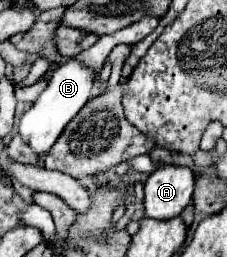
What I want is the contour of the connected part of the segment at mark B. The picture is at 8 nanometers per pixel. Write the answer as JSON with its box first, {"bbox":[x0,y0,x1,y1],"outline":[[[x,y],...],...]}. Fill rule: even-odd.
{"bbox":[18,61,94,165],"outline":[[[66,61],[62,63],[56,71],[52,71],[52,75],[48,77],[48,85],[46,89],[40,93],[40,97],[32,103],[32,107],[20,117],[18,123],[18,133],[24,139],[26,145],[32,147],[34,153],[38,153],[38,165],[42,165],[44,155],[50,151],[50,147],[56,143],[56,139],[60,137],[60,133],[64,131],[64,127],[74,119],[74,115],[84,107],[84,103],[90,99],[92,95],[92,79],[94,73],[78,63],[78,61]]]}

